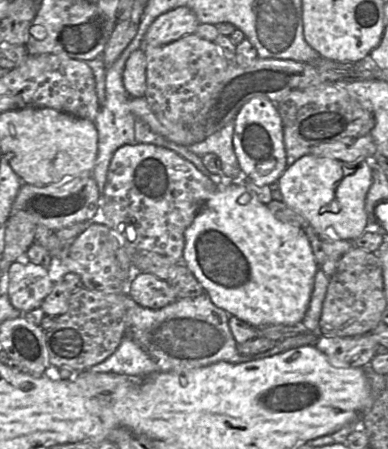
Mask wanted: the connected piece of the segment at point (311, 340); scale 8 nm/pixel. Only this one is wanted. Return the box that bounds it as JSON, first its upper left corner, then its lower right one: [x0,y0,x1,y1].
[85,269,329,379]

